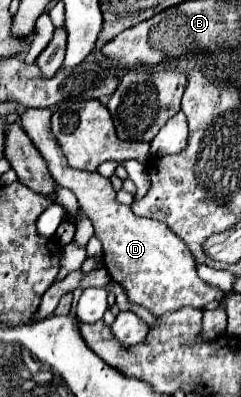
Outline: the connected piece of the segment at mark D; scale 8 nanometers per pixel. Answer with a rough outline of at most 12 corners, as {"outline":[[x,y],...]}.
{"outline":[[51,110],[21,126],[69,188],[129,302],[161,316],[223,292],[163,222],[115,200],[97,172],[69,168]]}

